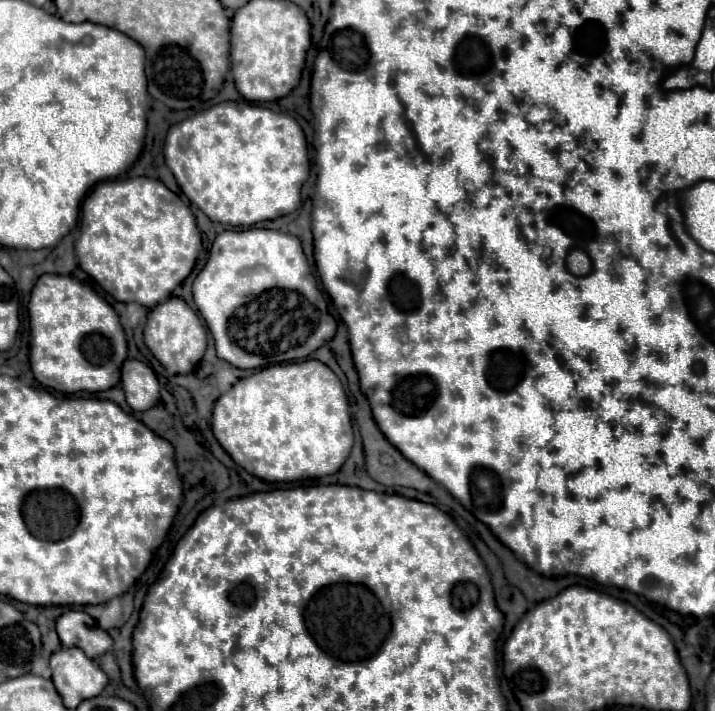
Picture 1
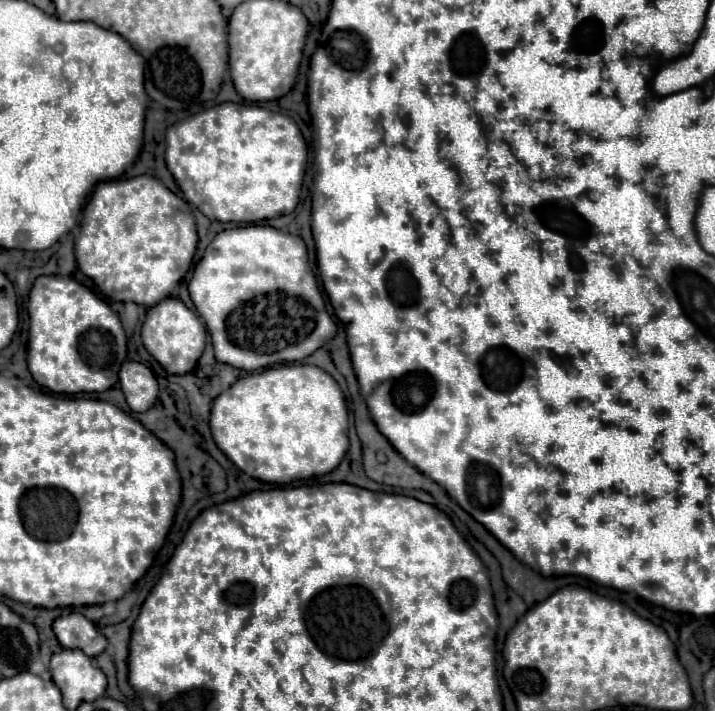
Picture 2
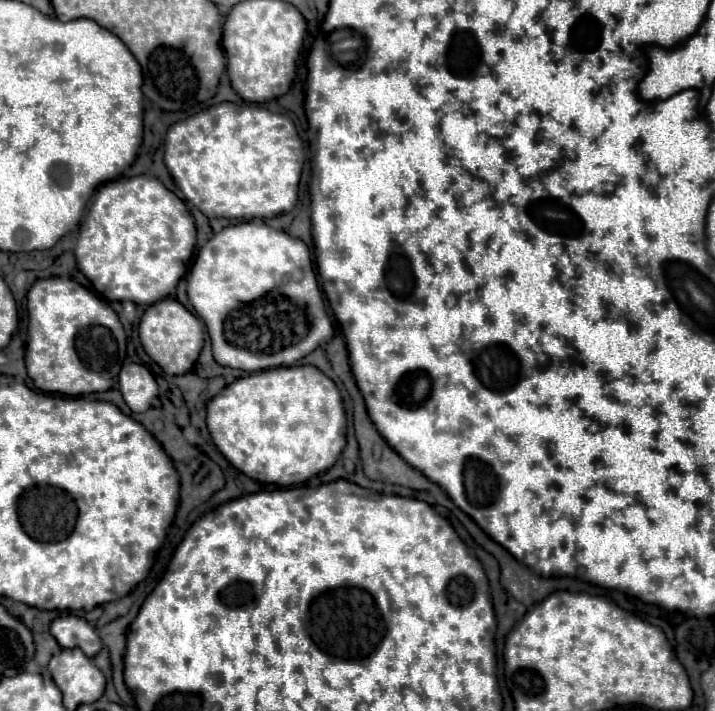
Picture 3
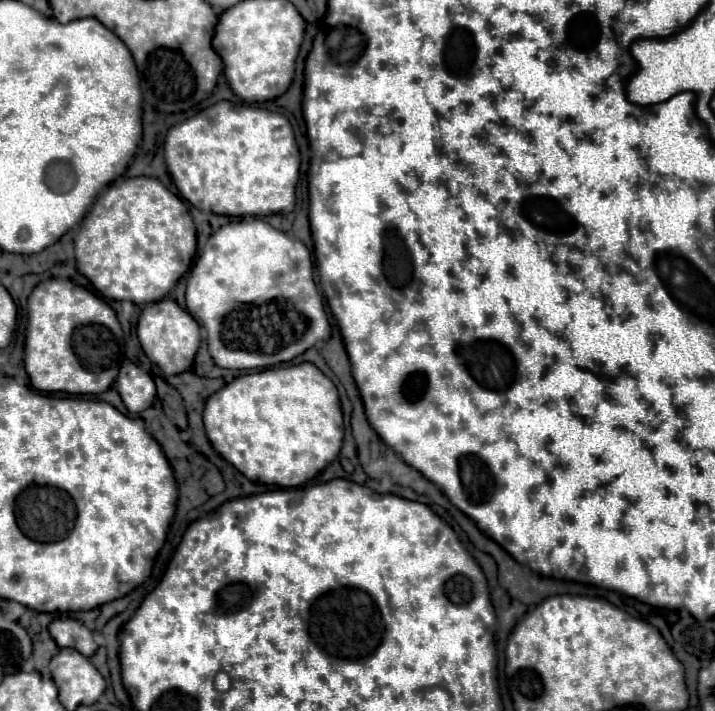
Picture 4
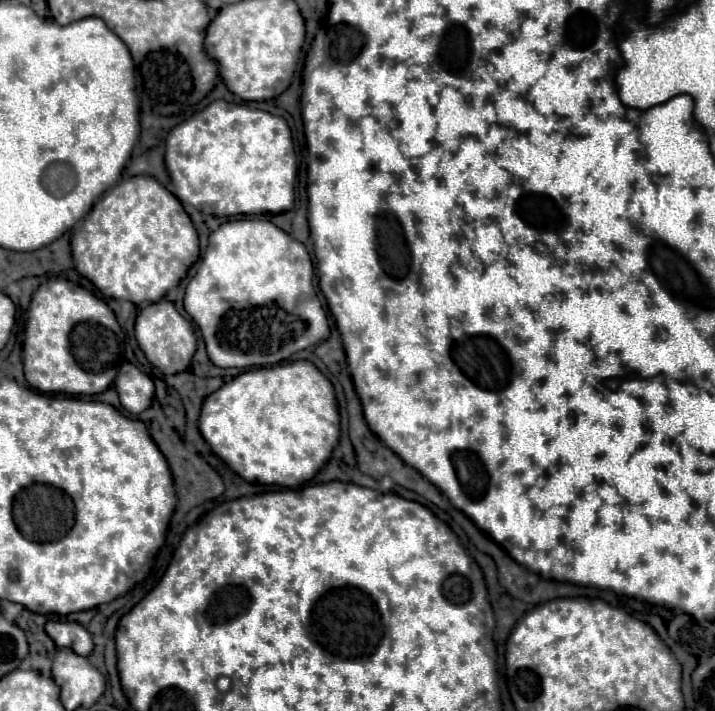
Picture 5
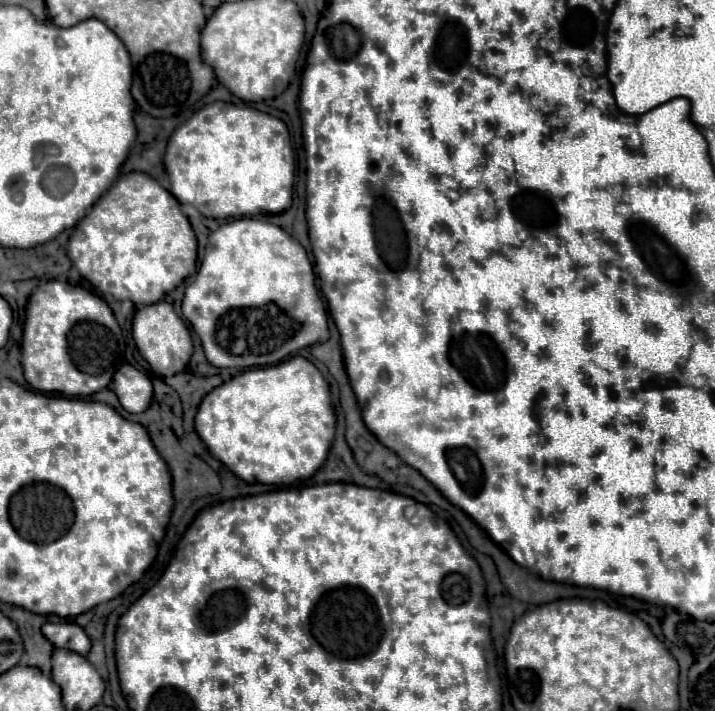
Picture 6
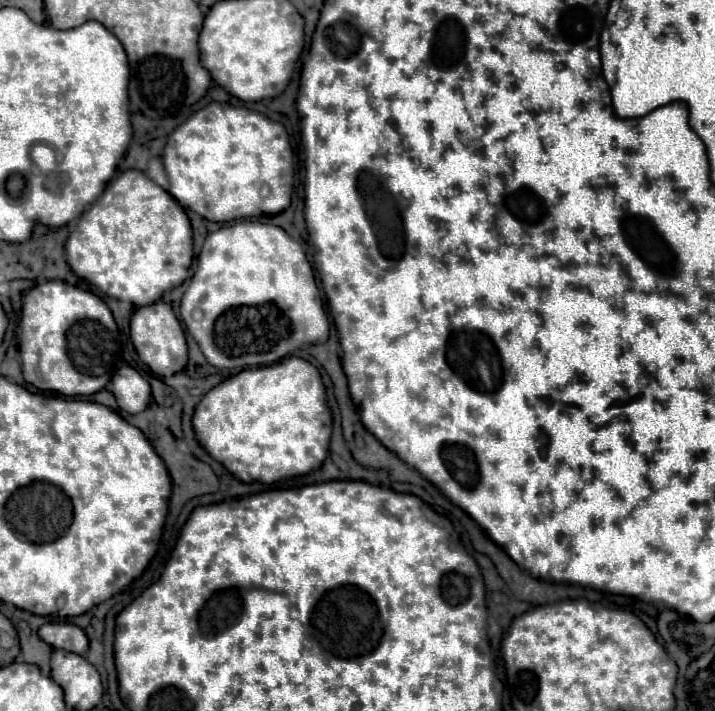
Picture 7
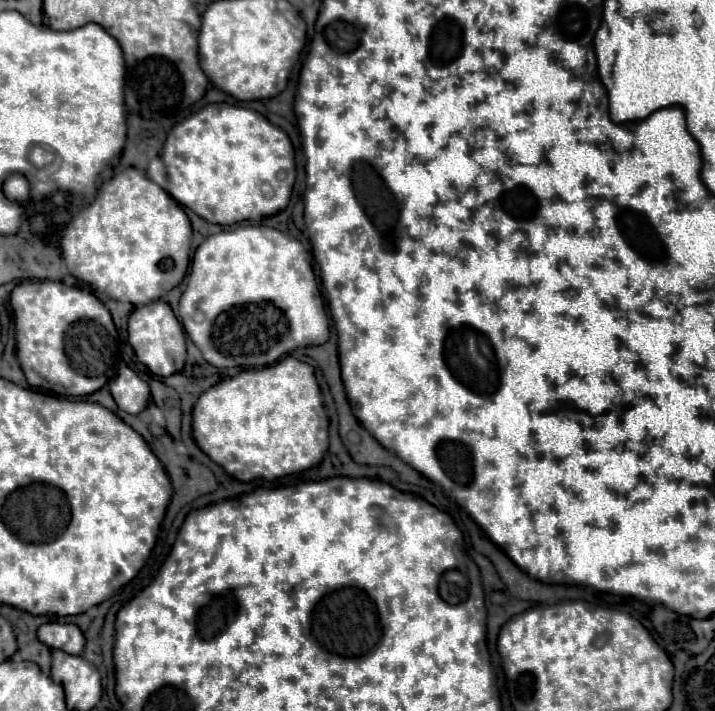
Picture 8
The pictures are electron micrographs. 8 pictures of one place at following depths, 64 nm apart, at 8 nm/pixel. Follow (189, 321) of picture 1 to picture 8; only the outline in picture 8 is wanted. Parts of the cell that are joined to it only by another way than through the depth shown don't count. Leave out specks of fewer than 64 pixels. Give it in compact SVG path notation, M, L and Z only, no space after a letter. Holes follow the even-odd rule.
M162 300L134 308L134 312L128 318L128 342L134 348L138 360L154 376L166 378L180 372L184 366L184 360L186 360L184 330L180 326L180 322L176 320L172 308Z

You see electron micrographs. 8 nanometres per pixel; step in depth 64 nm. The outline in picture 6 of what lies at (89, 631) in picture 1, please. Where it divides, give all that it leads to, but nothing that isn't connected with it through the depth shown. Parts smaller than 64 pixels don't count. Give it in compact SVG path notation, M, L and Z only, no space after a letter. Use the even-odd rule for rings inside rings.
M46 622L42 626L42 634L56 648L68 648L72 652L80 652L82 656L86 656L90 652L90 638L86 636L86 632L78 624L72 624L72 622L60 622L60 624Z

